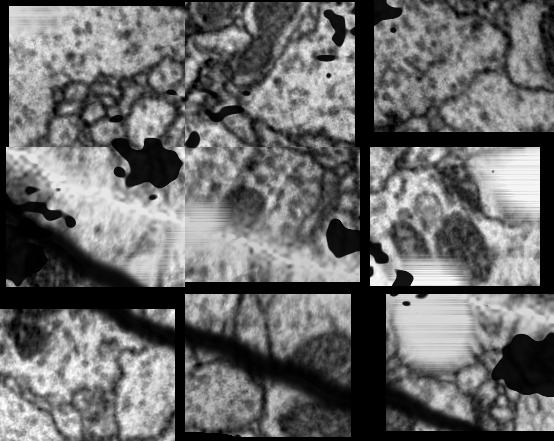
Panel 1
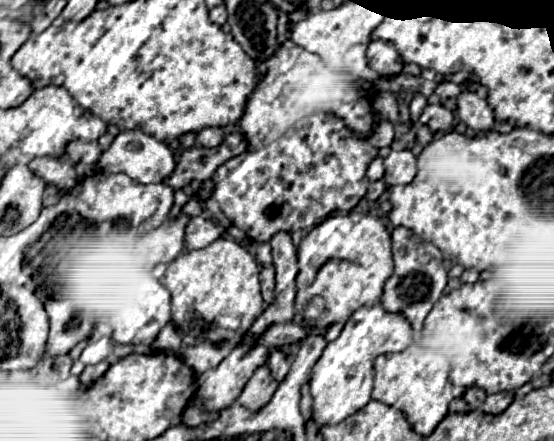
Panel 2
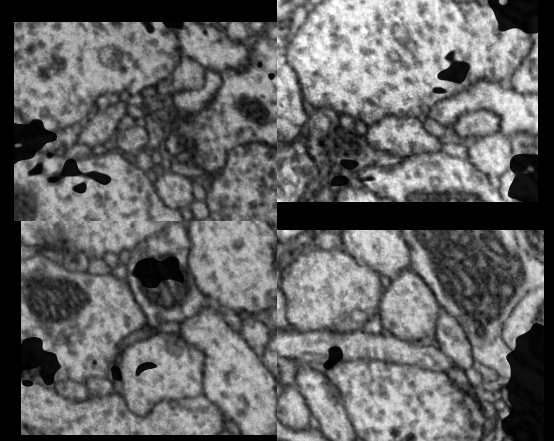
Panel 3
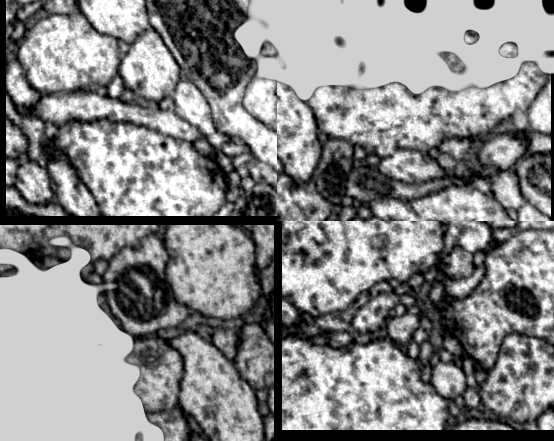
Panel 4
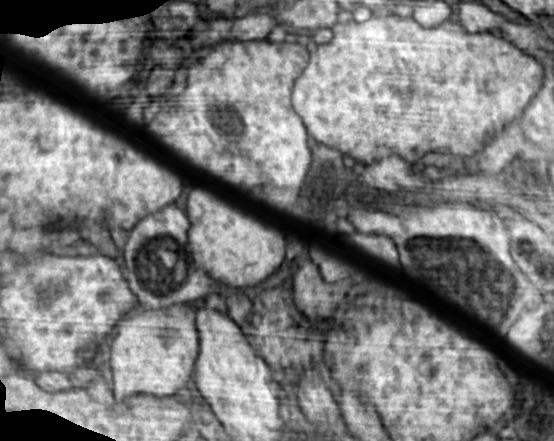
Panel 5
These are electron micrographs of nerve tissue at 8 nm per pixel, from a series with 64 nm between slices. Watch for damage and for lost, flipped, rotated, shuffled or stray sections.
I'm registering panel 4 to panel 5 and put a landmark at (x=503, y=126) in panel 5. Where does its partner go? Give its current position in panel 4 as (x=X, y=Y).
(x=512, y=119)

